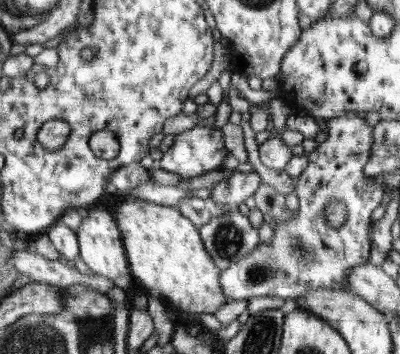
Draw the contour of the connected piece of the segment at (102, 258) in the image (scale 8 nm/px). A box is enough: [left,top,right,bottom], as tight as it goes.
[76,206,130,279]

